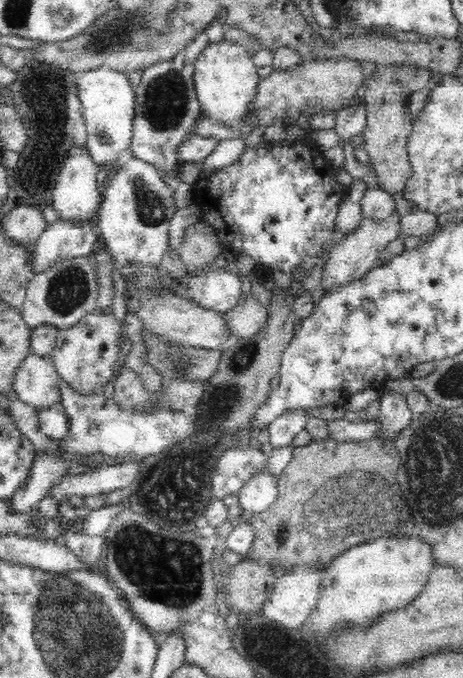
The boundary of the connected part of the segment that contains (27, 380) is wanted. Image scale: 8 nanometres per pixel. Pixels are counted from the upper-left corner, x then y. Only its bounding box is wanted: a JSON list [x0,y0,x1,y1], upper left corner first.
[12,352,61,410]

